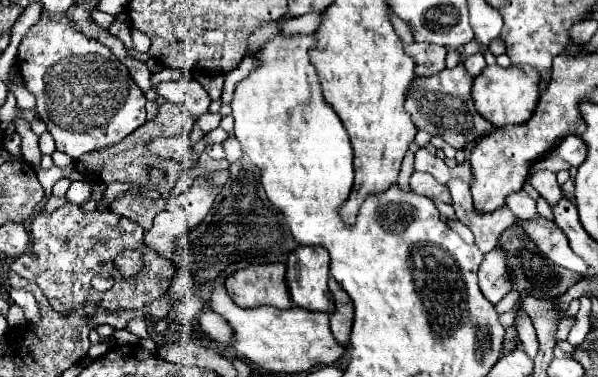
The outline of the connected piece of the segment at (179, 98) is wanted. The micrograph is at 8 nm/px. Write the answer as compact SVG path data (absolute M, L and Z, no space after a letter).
M182 78L176 82L162 82L156 88L156 94L166 98L168 102L174 102L174 104L186 108L194 120L198 120L202 114L208 112L208 106L200 108L200 104L194 104L196 100L200 100L200 98L204 100L208 96L208 92L202 88L202 84L194 78Z

